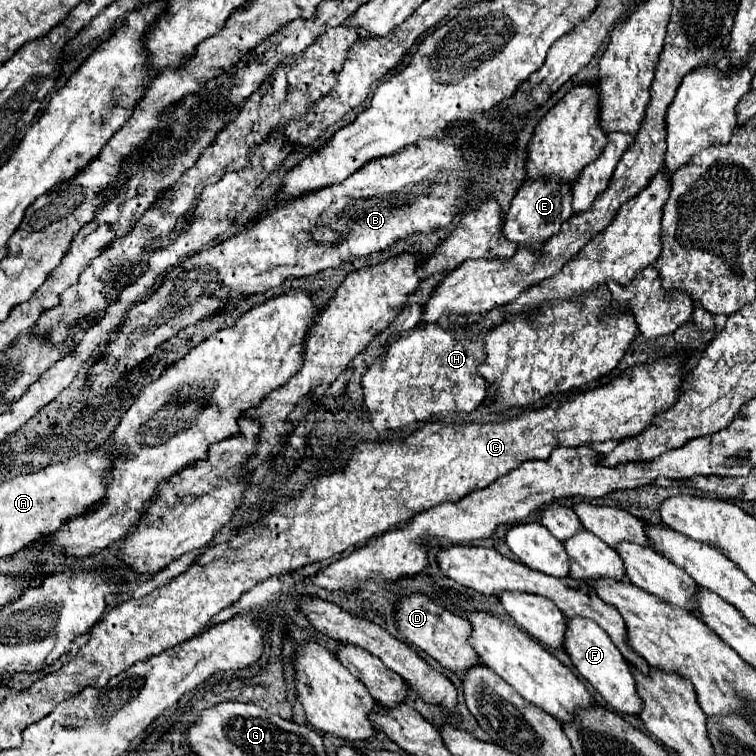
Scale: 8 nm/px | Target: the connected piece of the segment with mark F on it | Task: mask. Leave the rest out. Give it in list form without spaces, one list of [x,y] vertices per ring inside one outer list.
[[[589,618],[567,620],[563,646],[577,672],[603,696],[607,704],[611,704],[621,714],[637,714],[641,710],[641,698],[635,690],[635,680],[629,670],[629,662],[621,656],[611,638],[603,634],[601,626],[595,626],[595,622],[591,622]]]

